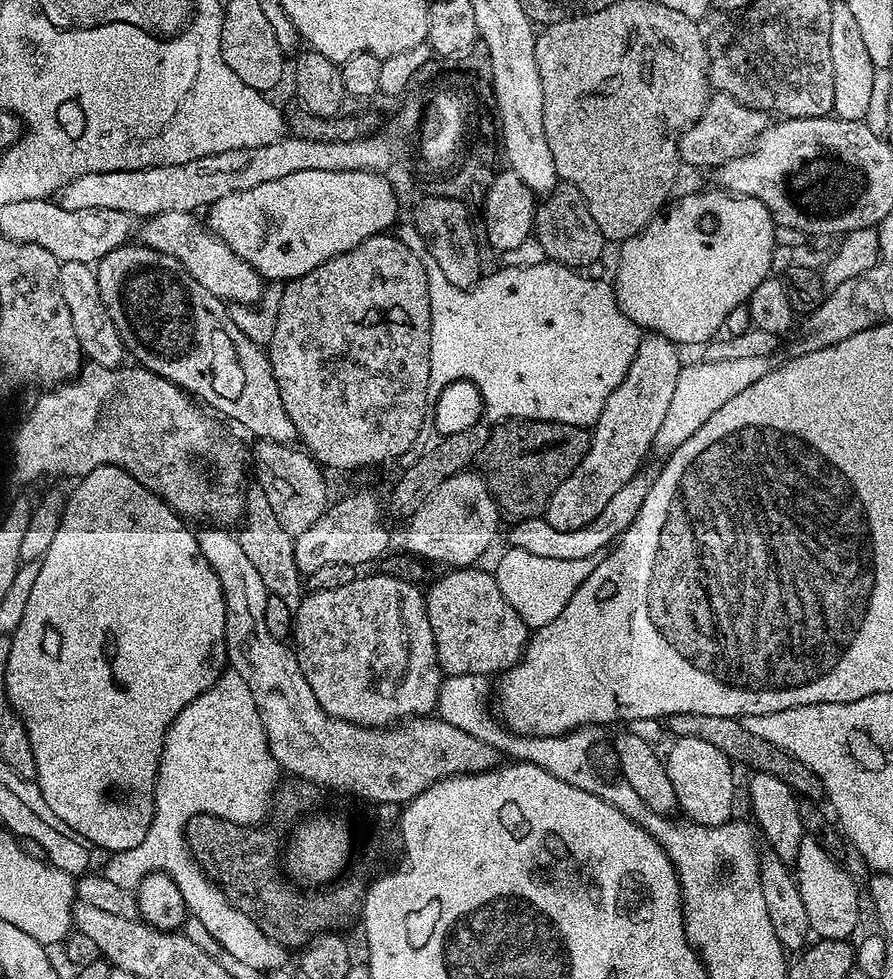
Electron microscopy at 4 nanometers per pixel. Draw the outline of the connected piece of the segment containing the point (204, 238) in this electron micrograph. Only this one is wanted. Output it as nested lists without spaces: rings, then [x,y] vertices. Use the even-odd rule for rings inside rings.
[[[171,212],[158,214],[145,219],[139,225],[138,240],[148,248],[158,250],[162,254],[170,254],[182,262],[182,266],[210,294],[219,296],[225,302],[252,302],[261,295],[262,277],[251,268],[245,260],[238,258],[226,242],[222,242],[209,232],[203,223],[196,221],[197,217],[191,212]]]

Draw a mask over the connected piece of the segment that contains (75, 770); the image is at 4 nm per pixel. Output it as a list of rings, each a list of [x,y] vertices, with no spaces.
[[[107,464],[79,477],[77,484],[80,485],[73,490],[72,496],[70,492],[65,499],[58,534],[50,545],[50,550],[46,550],[43,560],[40,561],[38,579],[30,590],[30,599],[22,613],[22,622],[18,622],[16,631],[11,633],[10,658],[6,662],[6,694],[12,709],[20,713],[24,729],[30,738],[36,763],[34,784],[35,787],[40,787],[40,796],[44,799],[45,806],[57,816],[55,819],[69,833],[75,834],[89,845],[105,847],[113,853],[138,846],[150,830],[156,813],[156,775],[162,758],[164,739],[180,711],[216,681],[218,672],[217,669],[212,669],[212,659],[219,652],[221,655],[224,648],[228,607],[218,574],[214,574],[210,562],[206,562],[197,533],[191,532],[177,513],[150,489],[135,480],[125,468],[119,468],[117,464]]]

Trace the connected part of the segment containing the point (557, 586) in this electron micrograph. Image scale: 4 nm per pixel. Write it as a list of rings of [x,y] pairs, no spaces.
[[[509,547],[508,553],[497,562],[494,575],[498,582],[498,590],[502,590],[502,598],[518,610],[518,618],[535,630],[554,622],[562,610],[566,610],[566,602],[574,598],[574,590],[594,574],[597,557],[590,558],[538,558],[538,554],[530,554],[521,548]]]

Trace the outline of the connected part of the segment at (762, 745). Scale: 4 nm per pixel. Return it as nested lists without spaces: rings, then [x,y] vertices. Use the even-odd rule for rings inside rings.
[[[679,712],[667,717],[666,724],[673,732],[671,734],[673,737],[698,738],[701,742],[710,742],[710,746],[718,746],[718,750],[722,750],[722,754],[726,754],[726,758],[731,760],[733,765],[740,767],[741,764],[742,767],[748,768],[747,770],[752,772],[774,774],[774,778],[786,782],[786,786],[790,786],[797,797],[809,796],[812,800],[821,801],[825,799],[826,793],[822,782],[818,778],[818,774],[814,774],[814,770],[810,770],[810,766],[798,762],[798,758],[794,758],[774,742],[766,742],[766,738],[758,738],[758,734],[746,730],[746,726],[742,726],[740,719],[735,716]]]

